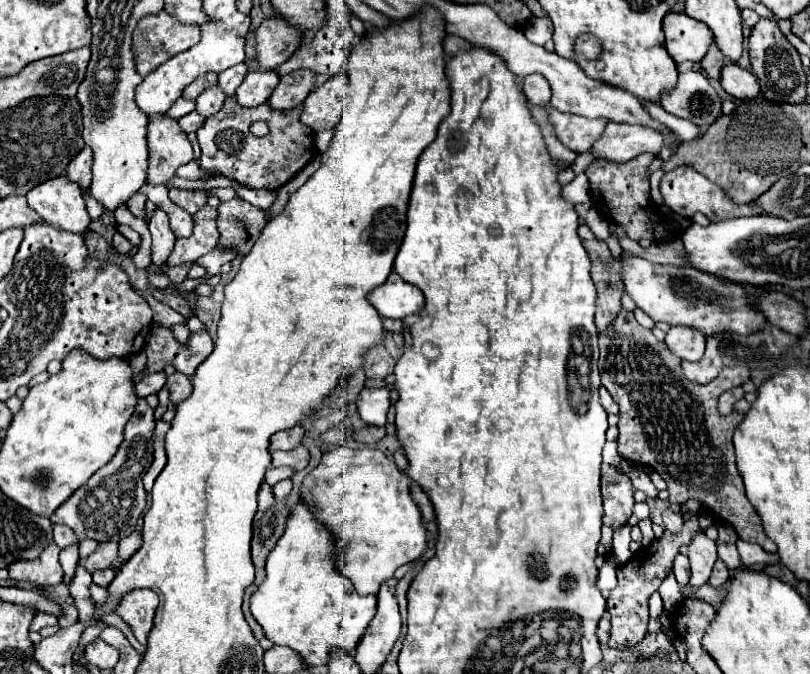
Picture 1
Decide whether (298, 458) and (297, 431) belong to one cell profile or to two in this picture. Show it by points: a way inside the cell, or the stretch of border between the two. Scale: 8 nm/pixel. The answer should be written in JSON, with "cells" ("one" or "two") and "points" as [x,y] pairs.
{"cells":"two","points":[[270,450],[292,451],[294,448],[297,448],[299,445],[303,444]]}

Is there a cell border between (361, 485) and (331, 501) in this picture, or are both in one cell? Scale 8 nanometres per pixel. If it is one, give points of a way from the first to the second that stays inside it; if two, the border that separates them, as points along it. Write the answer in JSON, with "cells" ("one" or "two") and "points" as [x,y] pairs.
{"cells":"one","points":[[342,489]]}

